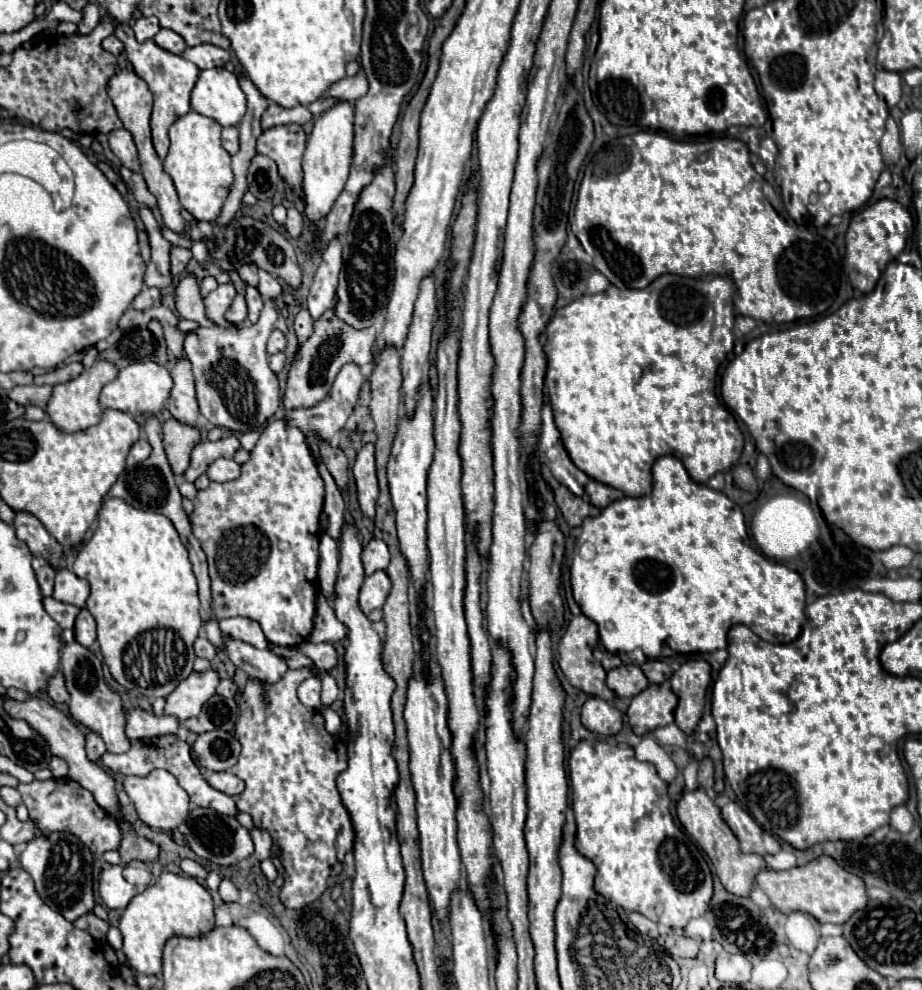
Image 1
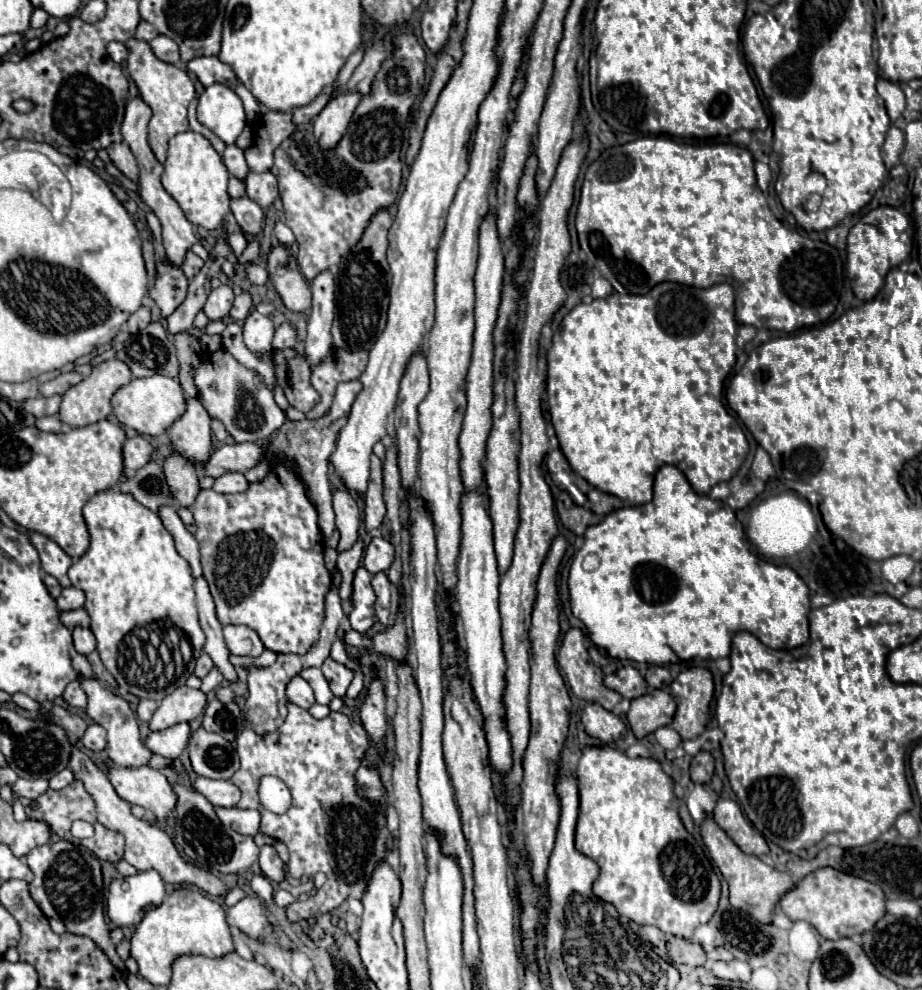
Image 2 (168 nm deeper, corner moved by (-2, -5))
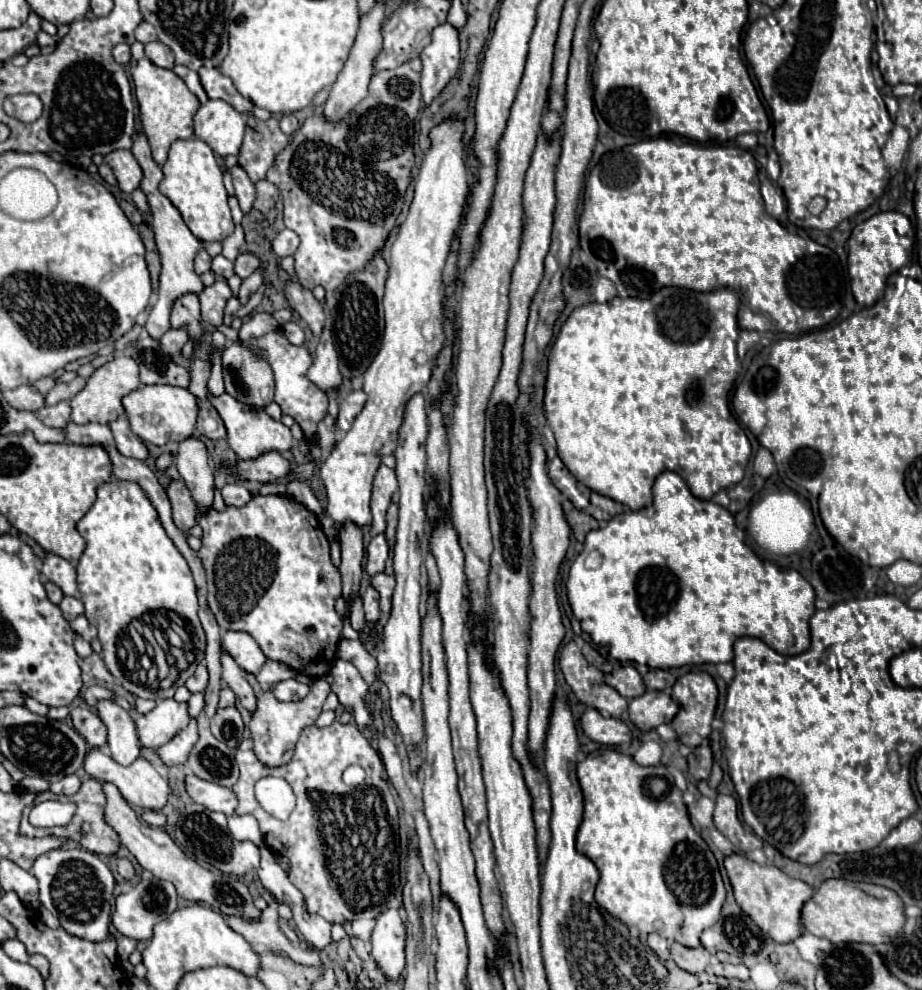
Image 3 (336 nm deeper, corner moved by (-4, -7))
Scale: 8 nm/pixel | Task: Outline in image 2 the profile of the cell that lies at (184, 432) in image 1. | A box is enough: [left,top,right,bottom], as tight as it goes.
[164,454,200,508]

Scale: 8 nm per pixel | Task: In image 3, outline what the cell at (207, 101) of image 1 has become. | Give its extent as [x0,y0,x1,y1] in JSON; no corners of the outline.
[194,100,246,154]

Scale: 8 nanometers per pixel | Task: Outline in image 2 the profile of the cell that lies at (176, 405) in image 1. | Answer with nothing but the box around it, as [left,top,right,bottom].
[168,398,212,466]

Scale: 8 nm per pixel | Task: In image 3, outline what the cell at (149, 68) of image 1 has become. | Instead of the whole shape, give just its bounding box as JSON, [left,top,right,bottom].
[130,42,200,166]

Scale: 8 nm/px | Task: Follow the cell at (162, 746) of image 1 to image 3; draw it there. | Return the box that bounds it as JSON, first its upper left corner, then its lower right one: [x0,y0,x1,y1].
[228,814,264,846]

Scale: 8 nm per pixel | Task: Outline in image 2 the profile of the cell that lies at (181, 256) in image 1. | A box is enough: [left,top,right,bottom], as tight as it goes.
[182,252,204,280]

